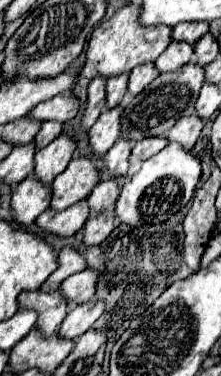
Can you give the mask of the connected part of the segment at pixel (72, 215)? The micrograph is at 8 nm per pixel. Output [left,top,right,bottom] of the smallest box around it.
[35,201,89,237]

